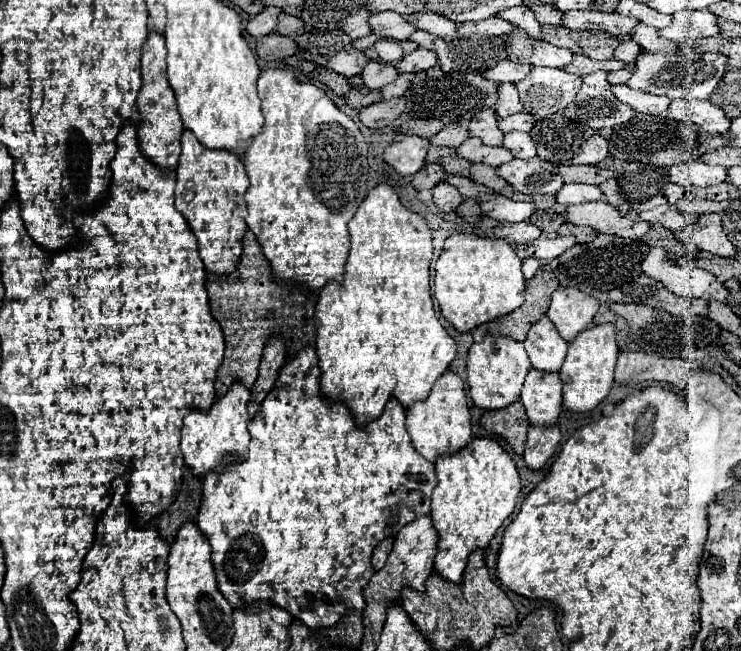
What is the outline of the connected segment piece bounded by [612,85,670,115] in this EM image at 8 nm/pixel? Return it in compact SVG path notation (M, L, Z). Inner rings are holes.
M612 85L612 93L618 97L618 101L622 99L624 103L630 103L632 109L644 115L662 115L668 111L666 107L670 105L668 97L636 91L636 89L630 89L628 85Z

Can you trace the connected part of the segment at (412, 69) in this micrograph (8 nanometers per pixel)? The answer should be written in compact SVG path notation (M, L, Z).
M418 47L416 51L404 55L402 61L396 63L400 73L416 73L416 71L426 71L430 67L438 65L438 55L432 49L422 49Z

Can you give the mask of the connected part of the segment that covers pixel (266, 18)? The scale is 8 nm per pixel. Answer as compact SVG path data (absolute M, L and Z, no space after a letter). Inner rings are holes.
M266 7L262 13L254 15L254 17L248 21L246 31L248 31L250 35L254 35L256 39L272 33L272 31L276 29L276 25L278 25L278 15L280 15L280 13L282 13L282 9Z

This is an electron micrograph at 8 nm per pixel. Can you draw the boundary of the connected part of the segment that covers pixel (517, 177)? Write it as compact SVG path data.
M538 157L528 161L514 159L510 163L504 163L498 167L498 175L506 179L516 191L526 195L536 195L536 193L556 195L564 185L562 177L556 173L556 167Z

